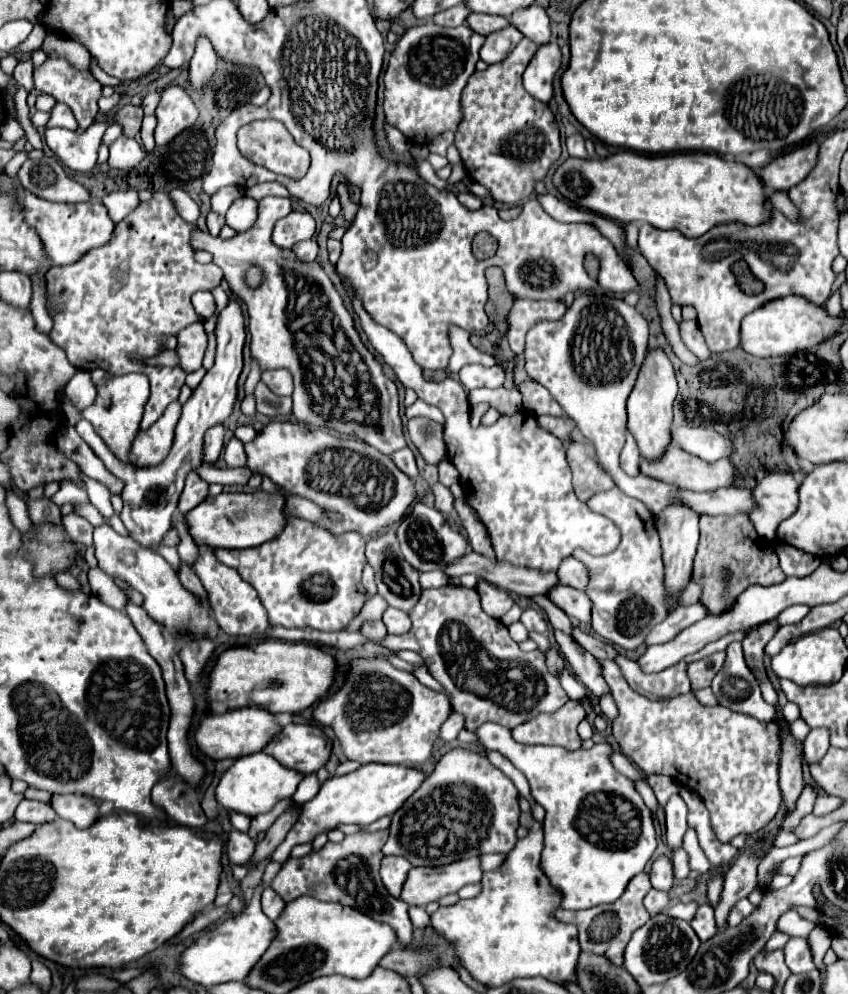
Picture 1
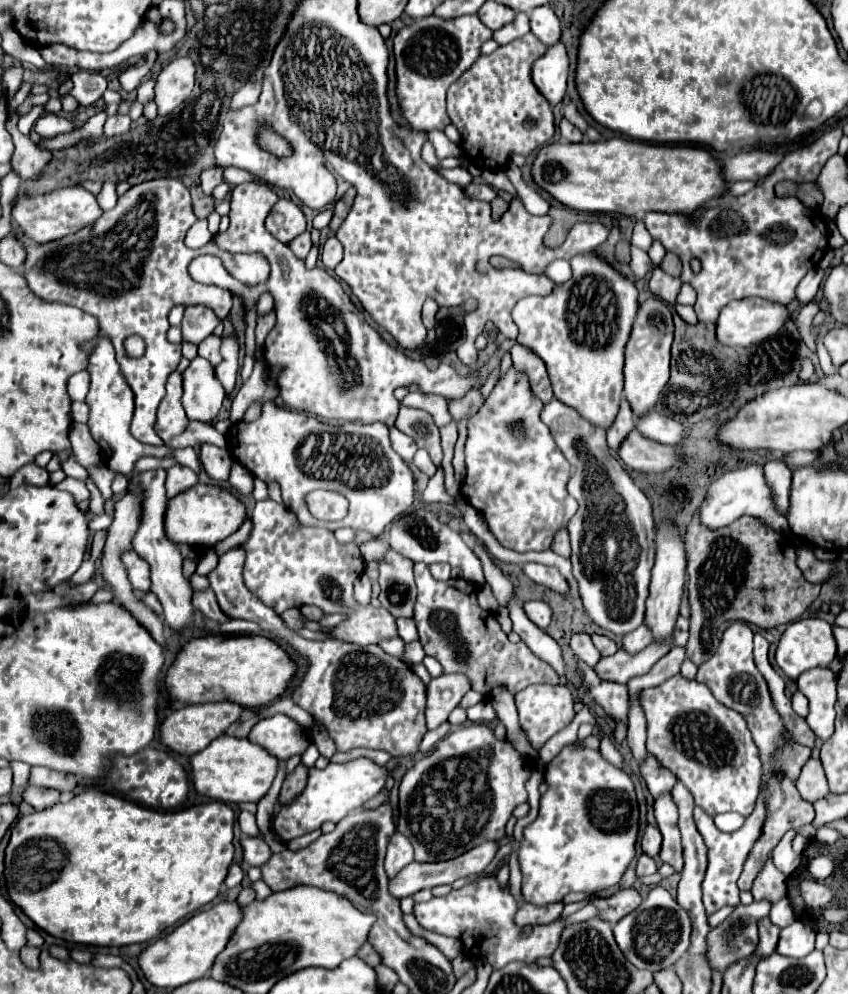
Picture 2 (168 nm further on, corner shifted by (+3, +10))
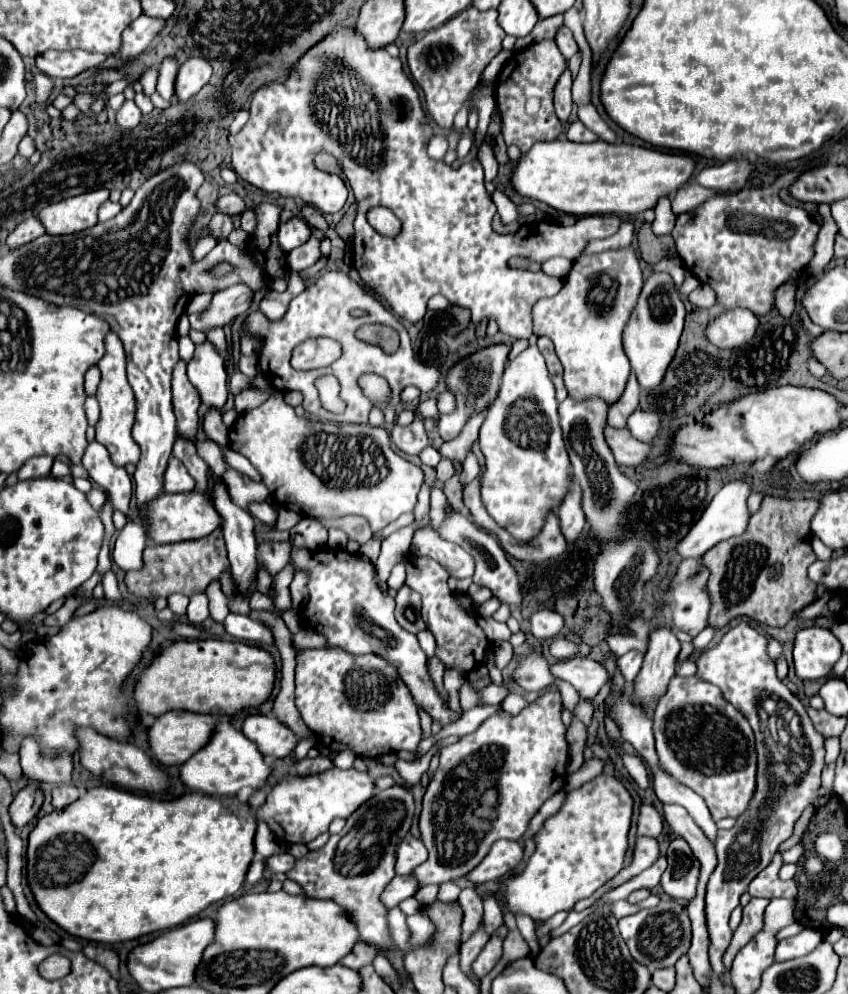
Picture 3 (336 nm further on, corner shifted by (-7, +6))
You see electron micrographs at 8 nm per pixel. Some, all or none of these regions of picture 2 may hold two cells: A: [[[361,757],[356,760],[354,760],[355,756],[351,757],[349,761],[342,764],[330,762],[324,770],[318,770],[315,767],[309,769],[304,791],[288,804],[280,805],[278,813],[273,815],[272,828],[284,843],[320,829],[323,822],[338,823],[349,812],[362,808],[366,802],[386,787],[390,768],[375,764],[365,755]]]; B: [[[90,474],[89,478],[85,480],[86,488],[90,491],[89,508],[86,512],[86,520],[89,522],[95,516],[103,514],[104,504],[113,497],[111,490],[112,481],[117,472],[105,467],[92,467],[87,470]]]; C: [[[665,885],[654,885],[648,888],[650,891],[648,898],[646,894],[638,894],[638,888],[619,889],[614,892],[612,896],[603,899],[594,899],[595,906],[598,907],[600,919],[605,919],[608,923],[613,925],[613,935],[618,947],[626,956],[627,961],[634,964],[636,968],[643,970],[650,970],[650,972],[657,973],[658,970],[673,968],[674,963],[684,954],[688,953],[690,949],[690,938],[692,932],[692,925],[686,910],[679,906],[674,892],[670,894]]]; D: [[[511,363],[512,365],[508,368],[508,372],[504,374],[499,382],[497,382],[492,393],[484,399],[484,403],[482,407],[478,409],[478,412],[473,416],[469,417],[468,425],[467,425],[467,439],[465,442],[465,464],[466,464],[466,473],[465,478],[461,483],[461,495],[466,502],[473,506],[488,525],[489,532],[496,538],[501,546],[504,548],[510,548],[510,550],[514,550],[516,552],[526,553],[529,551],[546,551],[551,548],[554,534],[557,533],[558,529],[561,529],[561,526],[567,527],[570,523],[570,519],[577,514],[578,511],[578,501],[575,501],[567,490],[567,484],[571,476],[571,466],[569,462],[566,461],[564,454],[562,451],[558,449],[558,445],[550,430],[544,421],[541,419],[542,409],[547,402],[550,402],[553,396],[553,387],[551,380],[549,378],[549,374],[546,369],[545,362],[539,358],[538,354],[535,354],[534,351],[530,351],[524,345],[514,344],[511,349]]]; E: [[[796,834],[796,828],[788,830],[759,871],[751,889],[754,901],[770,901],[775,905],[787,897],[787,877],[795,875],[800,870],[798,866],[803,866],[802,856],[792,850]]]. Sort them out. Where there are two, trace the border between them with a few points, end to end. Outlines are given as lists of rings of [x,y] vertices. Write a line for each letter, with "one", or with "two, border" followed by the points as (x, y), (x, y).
A: one
B: two, border (89, 475), (101, 493), (104, 502)
C: two, border (642, 897), (636, 907), (612, 924)
D: two, border (512, 365), (517, 366), (526, 375), (533, 393), (544, 404)
E: two, border (770, 856), (773, 864), (787, 876)

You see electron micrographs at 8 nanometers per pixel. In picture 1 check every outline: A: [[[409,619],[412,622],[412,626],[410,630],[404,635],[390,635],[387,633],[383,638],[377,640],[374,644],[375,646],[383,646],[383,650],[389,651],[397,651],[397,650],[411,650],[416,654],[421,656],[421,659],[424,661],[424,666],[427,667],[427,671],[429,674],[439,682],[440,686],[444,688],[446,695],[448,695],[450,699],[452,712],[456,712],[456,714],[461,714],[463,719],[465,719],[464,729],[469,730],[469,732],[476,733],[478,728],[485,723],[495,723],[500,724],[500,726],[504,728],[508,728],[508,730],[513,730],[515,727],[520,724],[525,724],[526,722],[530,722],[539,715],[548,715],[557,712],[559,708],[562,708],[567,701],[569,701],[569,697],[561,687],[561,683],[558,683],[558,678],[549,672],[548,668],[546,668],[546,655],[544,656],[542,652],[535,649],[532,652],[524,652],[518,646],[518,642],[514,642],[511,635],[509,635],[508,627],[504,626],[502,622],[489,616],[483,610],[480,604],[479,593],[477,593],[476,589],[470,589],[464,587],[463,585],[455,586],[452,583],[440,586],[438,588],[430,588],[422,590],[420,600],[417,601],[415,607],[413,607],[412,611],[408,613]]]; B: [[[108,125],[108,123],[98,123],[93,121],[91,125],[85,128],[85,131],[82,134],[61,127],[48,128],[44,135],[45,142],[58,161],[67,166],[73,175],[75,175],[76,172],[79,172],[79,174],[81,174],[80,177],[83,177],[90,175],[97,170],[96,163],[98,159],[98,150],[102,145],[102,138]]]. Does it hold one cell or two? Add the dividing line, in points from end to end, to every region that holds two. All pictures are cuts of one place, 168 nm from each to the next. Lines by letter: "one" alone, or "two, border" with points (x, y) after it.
A: one
B: one

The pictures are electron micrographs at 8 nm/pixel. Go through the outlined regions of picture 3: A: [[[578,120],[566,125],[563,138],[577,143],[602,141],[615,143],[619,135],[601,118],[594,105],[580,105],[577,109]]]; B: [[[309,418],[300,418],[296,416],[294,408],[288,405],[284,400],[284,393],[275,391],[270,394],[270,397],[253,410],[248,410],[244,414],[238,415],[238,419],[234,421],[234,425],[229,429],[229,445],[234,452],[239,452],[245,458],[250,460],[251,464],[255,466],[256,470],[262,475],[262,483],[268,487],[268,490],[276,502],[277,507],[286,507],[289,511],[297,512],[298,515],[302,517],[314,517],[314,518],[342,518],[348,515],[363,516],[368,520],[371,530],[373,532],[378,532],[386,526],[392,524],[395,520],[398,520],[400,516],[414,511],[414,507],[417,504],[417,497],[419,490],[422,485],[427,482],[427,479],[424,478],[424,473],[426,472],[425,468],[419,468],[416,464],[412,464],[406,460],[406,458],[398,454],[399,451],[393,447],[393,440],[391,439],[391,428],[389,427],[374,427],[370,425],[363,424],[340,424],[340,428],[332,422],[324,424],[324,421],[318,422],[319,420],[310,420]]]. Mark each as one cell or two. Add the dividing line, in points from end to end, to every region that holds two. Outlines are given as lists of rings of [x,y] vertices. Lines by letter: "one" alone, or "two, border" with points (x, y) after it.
A: two, border (578, 119), (589, 129), (599, 138)
B: one

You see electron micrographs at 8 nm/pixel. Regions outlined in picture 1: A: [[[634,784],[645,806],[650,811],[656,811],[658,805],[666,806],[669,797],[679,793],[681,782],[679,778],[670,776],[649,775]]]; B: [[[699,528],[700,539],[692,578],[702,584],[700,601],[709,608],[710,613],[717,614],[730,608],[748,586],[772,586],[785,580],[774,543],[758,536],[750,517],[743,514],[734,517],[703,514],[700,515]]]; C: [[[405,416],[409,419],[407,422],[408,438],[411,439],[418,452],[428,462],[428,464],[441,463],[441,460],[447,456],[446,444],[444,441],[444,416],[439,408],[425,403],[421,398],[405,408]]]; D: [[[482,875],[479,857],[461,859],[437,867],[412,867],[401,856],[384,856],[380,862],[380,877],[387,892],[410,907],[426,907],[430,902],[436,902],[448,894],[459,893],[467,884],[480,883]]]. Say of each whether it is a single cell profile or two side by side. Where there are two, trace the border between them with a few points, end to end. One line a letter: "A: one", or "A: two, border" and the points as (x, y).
A: two, border (645, 778), (652, 791), (659, 804)
B: one
C: two, border (409, 419), (415, 416), (426, 416), (434, 421), (439, 421), (443, 425)
D: two, border (412, 867), (407, 872), (402, 884), (399, 894), (400, 898)

